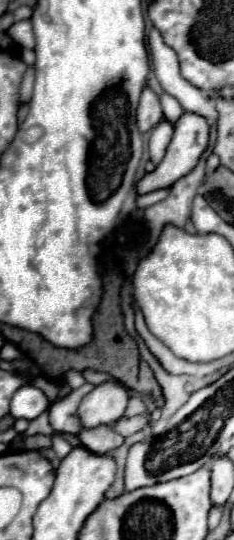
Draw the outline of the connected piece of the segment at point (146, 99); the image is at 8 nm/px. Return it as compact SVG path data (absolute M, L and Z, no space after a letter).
M145 88L141 94L141 102L137 106L137 128L139 128L139 132L147 132L147 130L155 128L161 120L163 120L163 112L161 112L159 96L151 88Z

